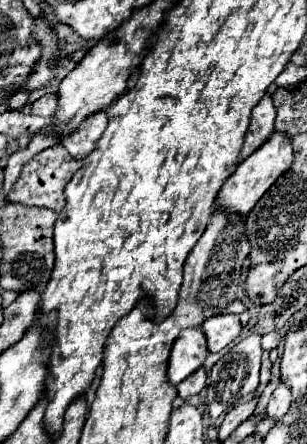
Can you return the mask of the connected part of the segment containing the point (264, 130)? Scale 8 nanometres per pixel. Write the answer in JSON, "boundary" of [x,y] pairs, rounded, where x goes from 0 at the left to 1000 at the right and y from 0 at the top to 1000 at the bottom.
{"boundary":[[[863,212],[850,221],[850,230],[824,243],[818,257],[818,279],[798,306],[798,324],[792,338],[779,347],[779,360],[798,360],[805,351],[818,351],[857,320],[870,320],[883,311],[889,293],[889,275],[896,275],[896,239],[876,212]]]}

